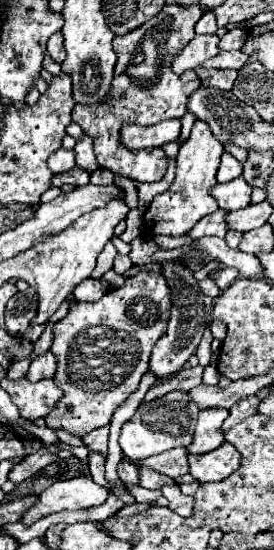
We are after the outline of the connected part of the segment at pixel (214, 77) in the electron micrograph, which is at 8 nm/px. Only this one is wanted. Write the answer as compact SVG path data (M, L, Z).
M199 65L195 69L195 73L201 77L203 85L215 87L215 89L223 89L223 91L231 91L233 81L237 77L235 69L207 69L203 65Z

